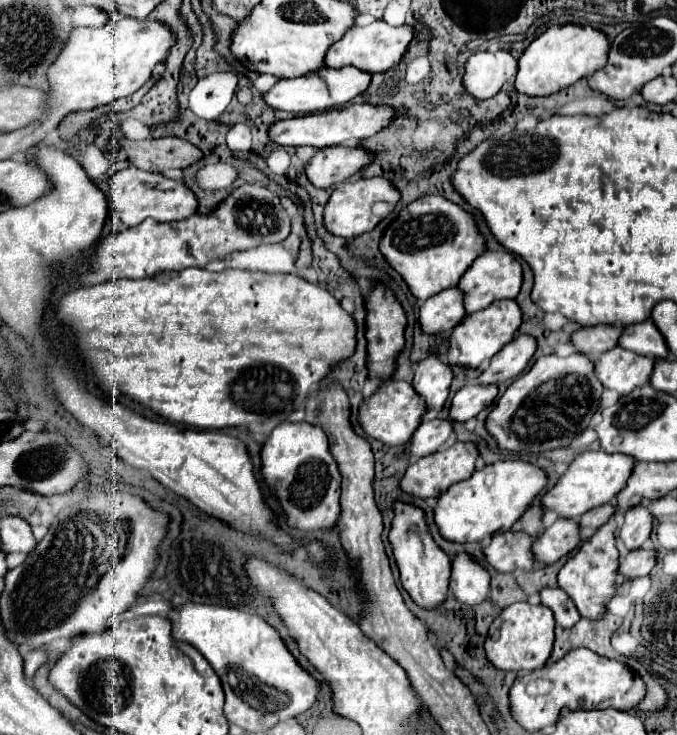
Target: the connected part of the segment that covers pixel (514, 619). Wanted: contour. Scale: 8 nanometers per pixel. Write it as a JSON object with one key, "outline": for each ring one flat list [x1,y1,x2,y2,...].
{"outline":[[527,601,513,603,501,611,501,615,493,621,489,629,489,637,485,641,485,651,491,663,497,669,505,671,533,671,545,665,545,661,551,655,553,649,553,629,555,629,555,617,551,615,551,609,537,603,531,605]]}

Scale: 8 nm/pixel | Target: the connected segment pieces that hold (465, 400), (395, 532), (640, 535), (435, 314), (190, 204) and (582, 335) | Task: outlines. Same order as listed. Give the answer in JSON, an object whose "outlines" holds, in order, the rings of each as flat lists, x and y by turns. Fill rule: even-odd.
{"outlines":[[[473,383,473,385,461,387,455,393,453,403,451,403,451,419,453,421,469,421,471,417,481,413,483,409,491,407,497,393,499,393,497,385]],[[395,501,393,515,395,517,393,517,391,531,389,531,389,543,393,547,393,555,395,555,397,567,401,571,401,583,419,607,425,607,425,609,439,607,447,595,449,575,451,575,451,559,433,541,433,537,427,529,427,523,425,523,423,509,415,507,411,503]],[[635,505,625,513,625,523,619,531,619,539,627,549,645,547,653,531,653,513,643,505]],[[449,287,421,305,419,323,425,333,441,333,451,331,463,321,465,315,463,291,459,287]],[[129,165,127,169,117,171,111,177,111,209,113,209,113,215,125,227,135,227,147,217,153,217,155,221,163,221,163,223,181,221,185,217,191,217,197,211,197,205,199,205,197,197,187,187,185,181,175,181,161,173,143,171]],[[597,325,579,329,573,333,573,345,577,351,585,353,591,359,599,359,605,351,619,345,619,337,625,327,621,325]]]}

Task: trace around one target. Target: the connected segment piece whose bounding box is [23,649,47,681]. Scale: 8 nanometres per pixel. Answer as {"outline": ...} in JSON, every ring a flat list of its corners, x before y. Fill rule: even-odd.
{"outline":[[35,649,35,651,29,651,23,659,25,659,25,677,29,681,33,677,33,673,47,661,47,655,43,649]]}

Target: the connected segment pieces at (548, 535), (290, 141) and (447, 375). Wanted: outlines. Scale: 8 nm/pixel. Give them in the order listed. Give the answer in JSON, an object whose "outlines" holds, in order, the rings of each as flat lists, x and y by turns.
{"outlines":[[[557,519,545,533,533,543,535,561,543,561,547,565,559,561,561,557,575,551,581,543,579,523,573,519]],[[349,105,343,109,331,109,331,111,323,111,323,113,301,115,301,117,293,117,287,121,277,121,269,129,269,137,273,143,283,145,283,147,313,145,317,149,323,149,323,147,341,145,343,141,349,141,349,139,359,139,359,141,367,139,367,137,383,131,385,127,389,127,391,121,395,121,395,117,397,117,397,109,389,107,389,105]],[[435,353,417,365,413,387,427,401,431,415,441,411,441,407,449,395,451,381,453,381,451,367,445,365,439,359,439,355,435,355]]]}

